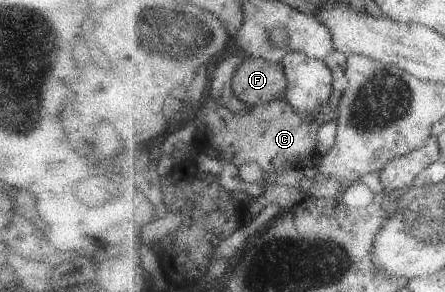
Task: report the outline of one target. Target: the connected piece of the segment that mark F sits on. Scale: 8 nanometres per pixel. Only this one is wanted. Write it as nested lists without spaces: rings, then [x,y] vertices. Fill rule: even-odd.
[[[246,57],[234,74],[234,95],[252,108],[284,99],[286,93],[287,72],[281,63]]]

